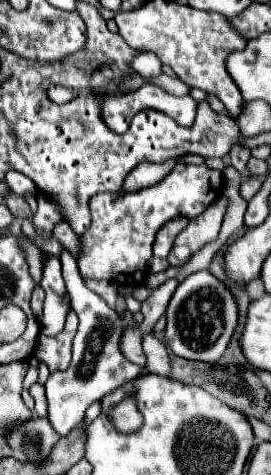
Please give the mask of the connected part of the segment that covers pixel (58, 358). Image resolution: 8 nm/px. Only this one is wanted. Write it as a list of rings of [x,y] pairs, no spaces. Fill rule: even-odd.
[[[70,310],[68,318],[66,318],[66,326],[58,336],[38,336],[38,344],[34,350],[34,356],[38,356],[48,368],[50,372],[60,372],[66,370],[70,366],[70,358],[72,358],[72,338],[76,334],[78,328],[78,318],[76,312]]]

